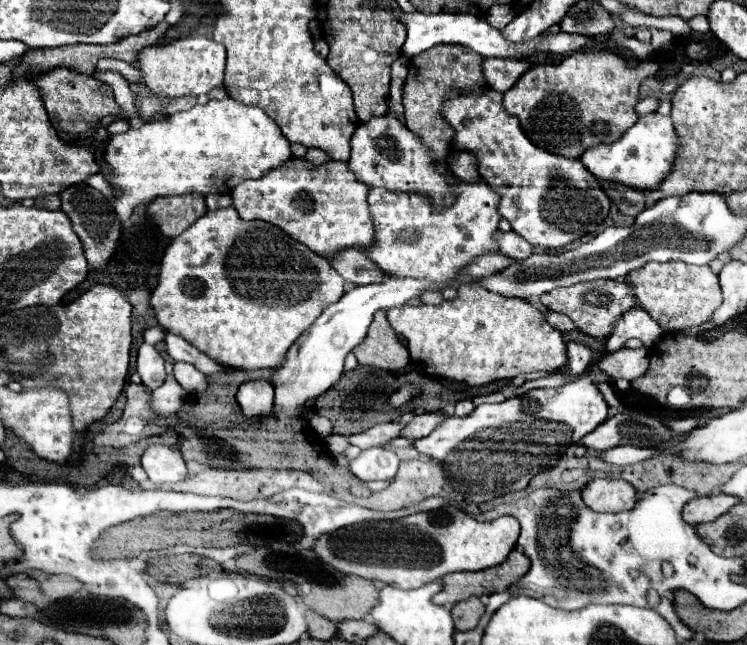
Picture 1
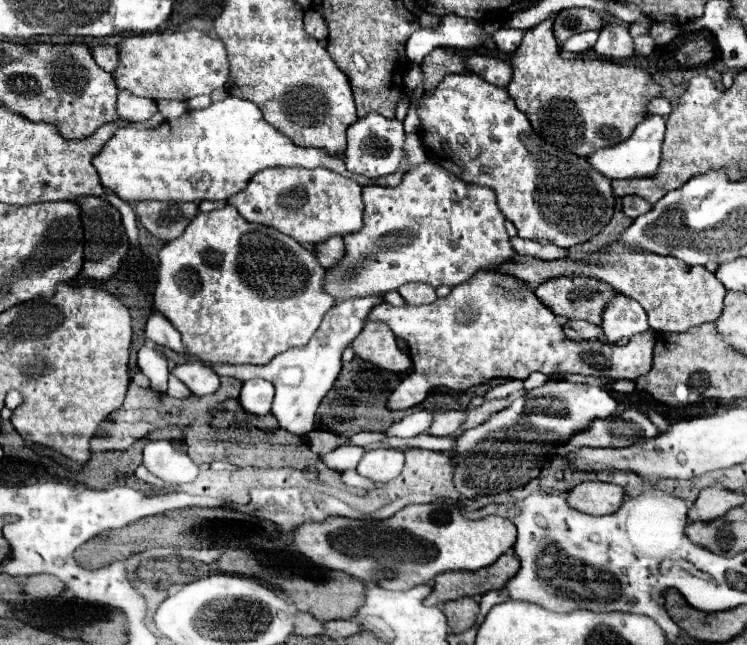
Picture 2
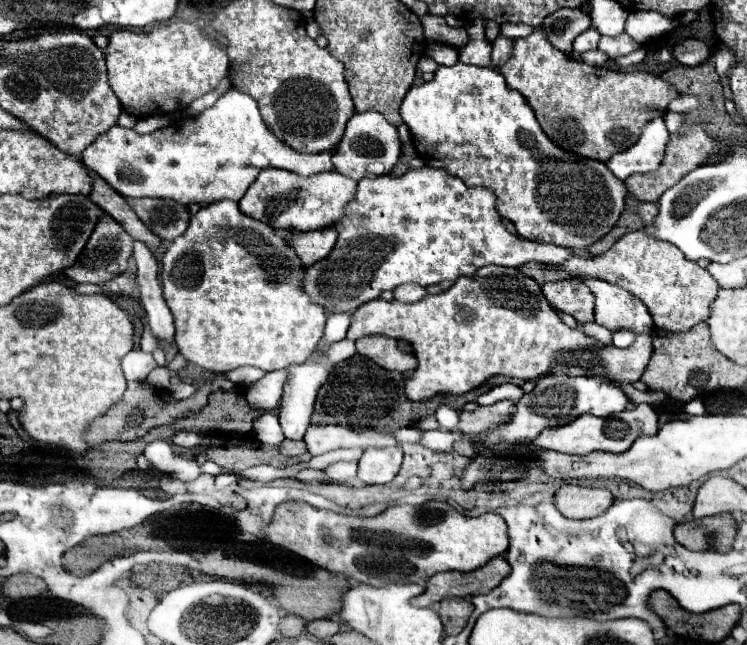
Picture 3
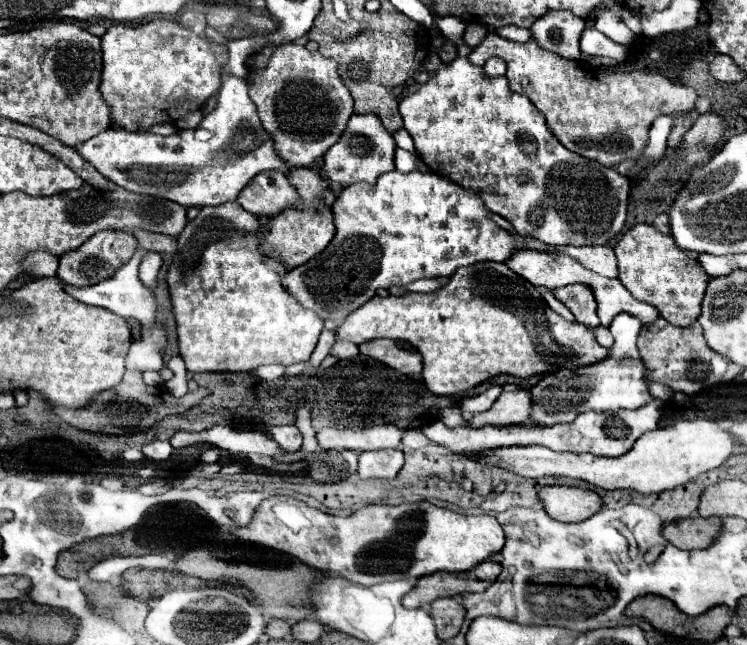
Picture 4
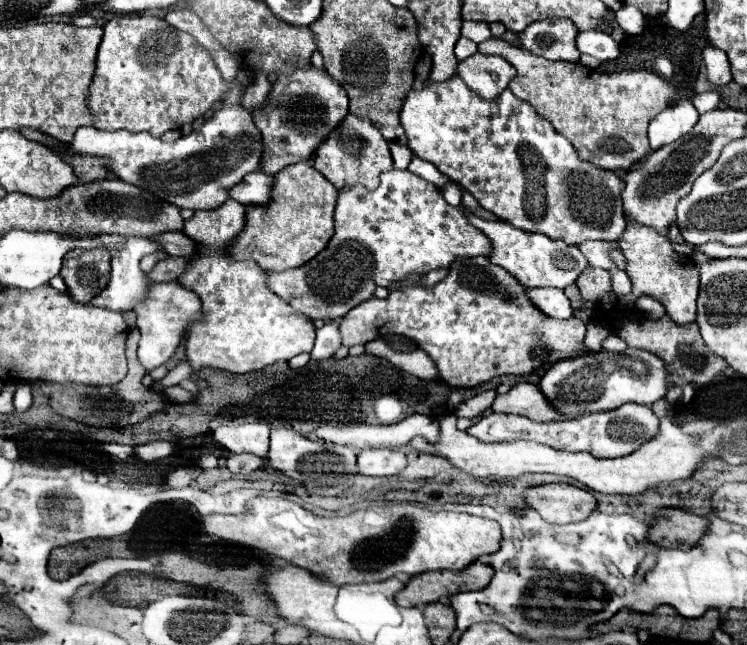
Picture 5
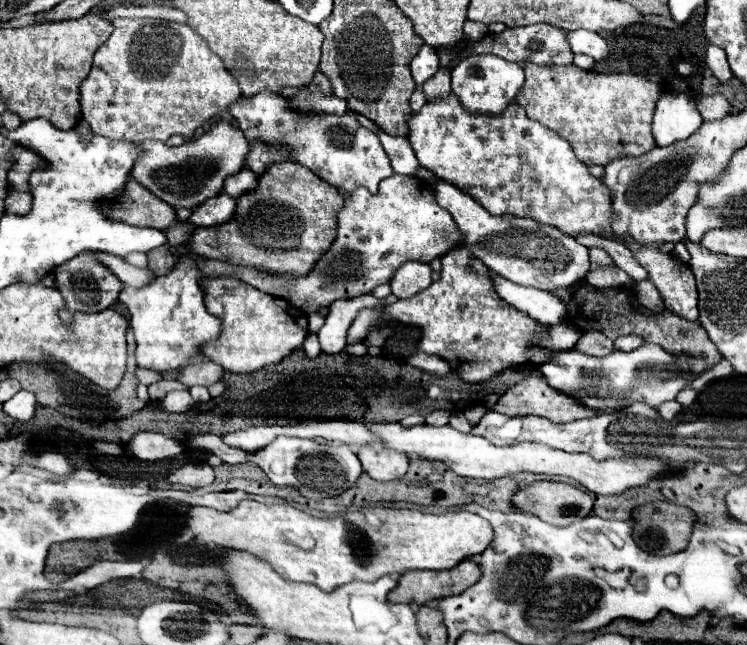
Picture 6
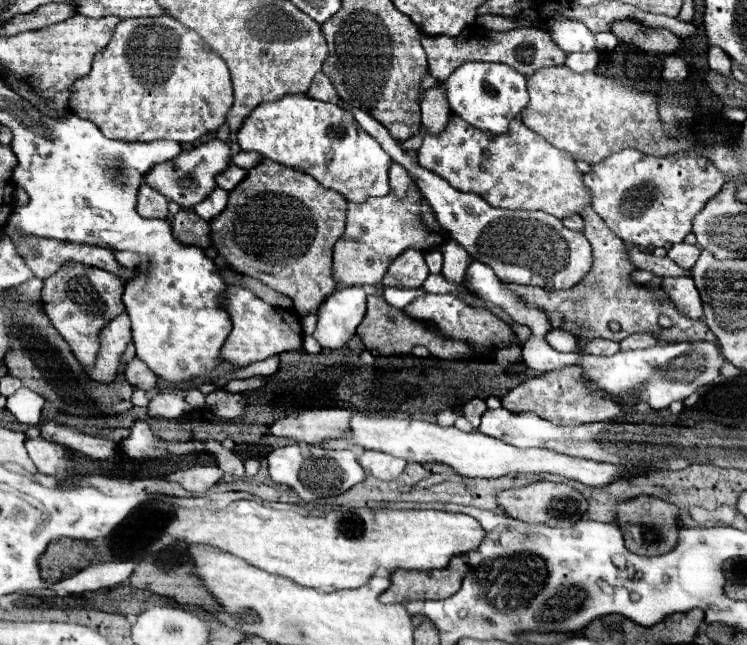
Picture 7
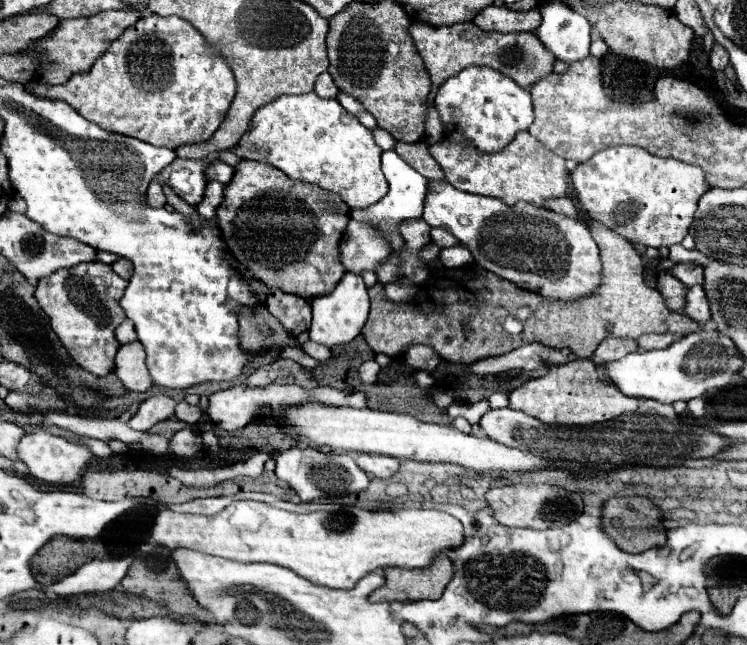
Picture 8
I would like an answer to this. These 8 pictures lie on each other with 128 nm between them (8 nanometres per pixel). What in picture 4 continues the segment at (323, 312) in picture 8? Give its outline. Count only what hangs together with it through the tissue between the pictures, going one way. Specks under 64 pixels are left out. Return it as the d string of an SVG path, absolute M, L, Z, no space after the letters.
M324 330L324 332L320 334L320 340L318 340L318 344L316 344L316 350L312 352L312 358L306 362L306 366L312 366L312 368L320 366L320 362L328 356L328 352L330 352L334 340L336 340L334 336L336 336L336 334L330 332L330 330Z

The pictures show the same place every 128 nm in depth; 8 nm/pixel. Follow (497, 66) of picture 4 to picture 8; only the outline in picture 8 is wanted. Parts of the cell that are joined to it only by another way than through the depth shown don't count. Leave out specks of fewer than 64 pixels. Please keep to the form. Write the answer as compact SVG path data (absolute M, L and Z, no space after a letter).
M468 66L448 78L438 88L434 104L444 122L444 136L472 142L480 152L500 152L518 130L528 130L534 120L530 92L510 76L484 66Z

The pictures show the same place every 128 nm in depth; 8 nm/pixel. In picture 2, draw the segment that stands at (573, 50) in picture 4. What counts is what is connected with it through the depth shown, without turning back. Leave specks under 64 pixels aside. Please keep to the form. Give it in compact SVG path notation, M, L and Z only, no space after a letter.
M566 8L554 20L554 36L562 44L570 36L586 30L602 30L604 20L598 12L588 8Z

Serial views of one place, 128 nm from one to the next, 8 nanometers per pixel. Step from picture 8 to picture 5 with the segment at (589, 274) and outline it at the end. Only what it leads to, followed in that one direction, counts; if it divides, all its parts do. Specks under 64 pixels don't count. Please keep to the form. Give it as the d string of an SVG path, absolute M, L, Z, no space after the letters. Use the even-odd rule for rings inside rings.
M390 142L390 152L392 152L392 158L394 158L394 168L398 168L398 170L408 168L408 164L412 160L410 148L400 146L398 142ZM448 182L446 186L442 186L442 194L444 194L444 198L446 198L446 202L448 202L448 204L452 204L452 206L462 206L458 184ZM468 212L468 218L478 230L482 230L492 240L492 254L490 254L492 264L506 268L526 288L536 288L536 286L566 288L574 284L576 278L586 268L586 258L582 256L582 252L576 246L564 244L562 240L550 240L548 236L536 232L524 232L508 222L486 222L474 216L472 212Z

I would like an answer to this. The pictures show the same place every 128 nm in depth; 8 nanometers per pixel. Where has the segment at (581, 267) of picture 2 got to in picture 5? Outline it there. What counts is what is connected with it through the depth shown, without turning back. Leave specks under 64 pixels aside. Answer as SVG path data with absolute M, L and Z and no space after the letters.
M628 220L626 230L622 234L622 238L618 240L618 248L624 252L626 256L626 274L632 280L632 298L640 298L640 296L650 296L654 300L658 300L664 308L666 314L676 322L676 324L690 324L696 320L696 298L698 298L698 286L700 286L700 272L696 268L696 262L690 256L682 256L672 248L672 242L656 232L654 228L636 224L634 220Z

